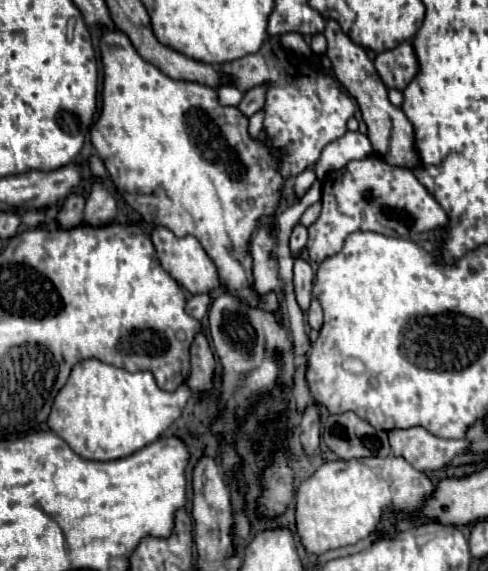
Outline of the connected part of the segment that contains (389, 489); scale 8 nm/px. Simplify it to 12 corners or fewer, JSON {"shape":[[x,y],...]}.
{"shape":[[402,457],[324,463],[296,493],[300,543],[354,545],[434,483]]}

